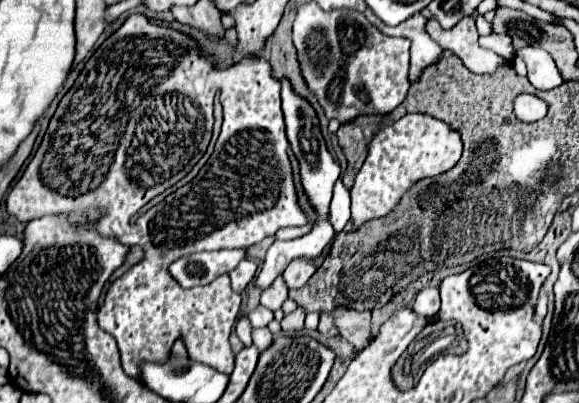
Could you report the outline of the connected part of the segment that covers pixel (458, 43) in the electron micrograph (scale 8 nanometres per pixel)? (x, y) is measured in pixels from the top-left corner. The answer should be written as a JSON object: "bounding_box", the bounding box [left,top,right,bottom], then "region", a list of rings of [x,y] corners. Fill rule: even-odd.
{"bounding_box":[426,18,504,74],"region":[[[428,18],[426,32],[443,49],[454,52],[470,72],[488,74],[488,72],[494,72],[500,64],[504,64],[502,56],[480,48],[478,32],[476,32],[472,18],[460,20],[452,30],[444,30],[444,28],[440,28],[436,18]]]}

